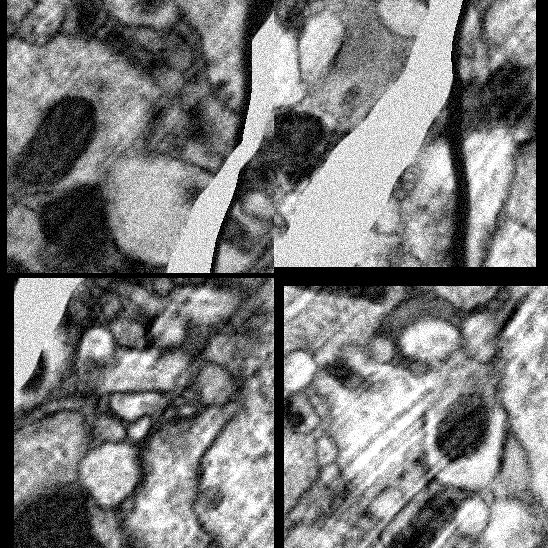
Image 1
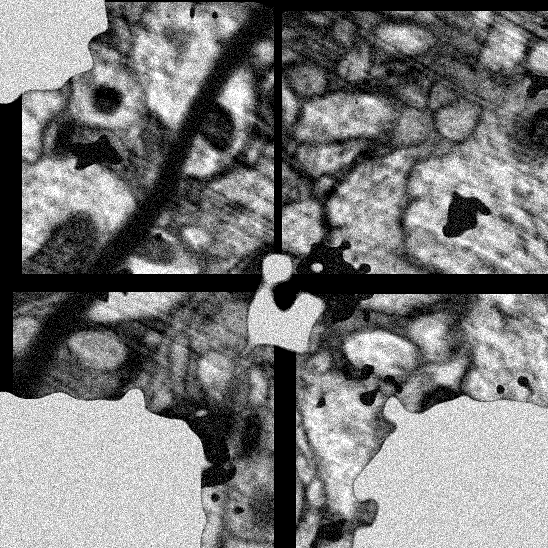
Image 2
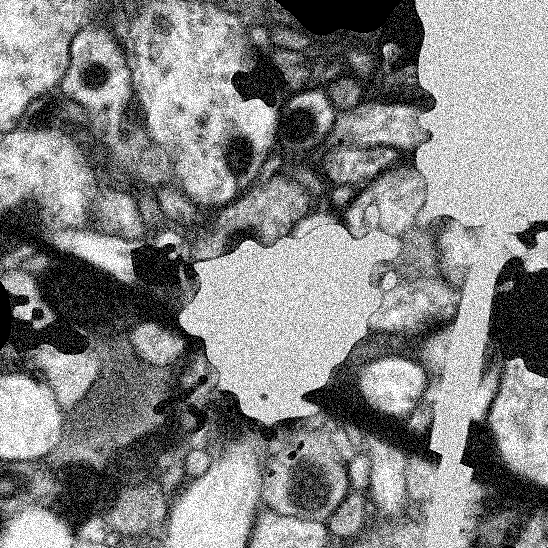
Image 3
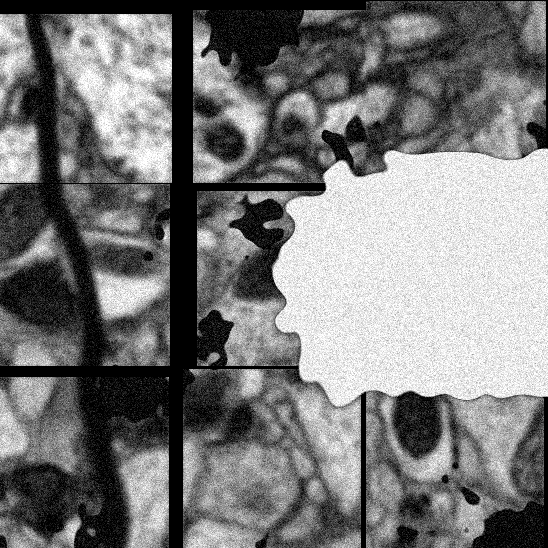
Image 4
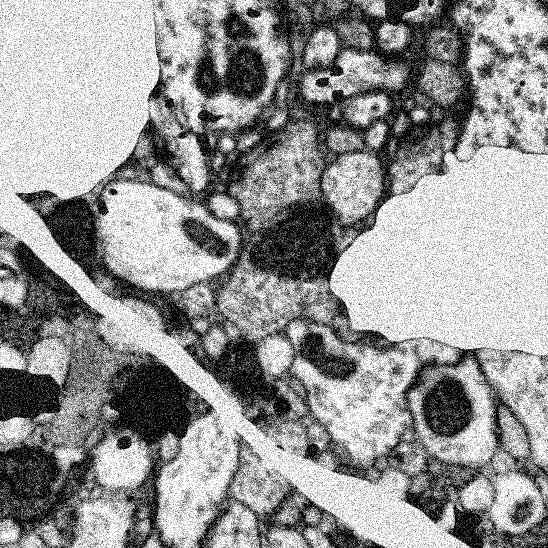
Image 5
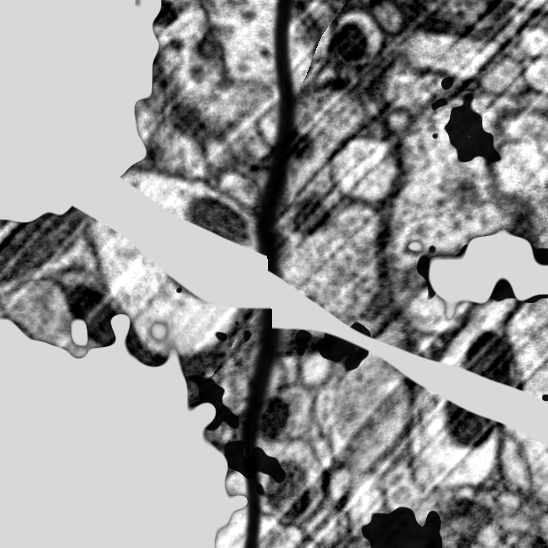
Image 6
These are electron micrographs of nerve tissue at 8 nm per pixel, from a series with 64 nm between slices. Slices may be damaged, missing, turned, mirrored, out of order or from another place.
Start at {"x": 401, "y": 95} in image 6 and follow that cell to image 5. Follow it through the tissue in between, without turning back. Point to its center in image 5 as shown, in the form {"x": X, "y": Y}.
{"x": 361, "y": 111}

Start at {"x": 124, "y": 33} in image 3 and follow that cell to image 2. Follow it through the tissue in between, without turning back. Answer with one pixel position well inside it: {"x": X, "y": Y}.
{"x": 121, "y": 35}

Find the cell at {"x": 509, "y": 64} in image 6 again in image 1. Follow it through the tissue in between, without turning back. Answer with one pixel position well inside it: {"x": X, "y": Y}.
{"x": 216, "y": 386}

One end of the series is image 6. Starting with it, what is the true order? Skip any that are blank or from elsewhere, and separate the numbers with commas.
6, 3, 2, 4, 1, 5

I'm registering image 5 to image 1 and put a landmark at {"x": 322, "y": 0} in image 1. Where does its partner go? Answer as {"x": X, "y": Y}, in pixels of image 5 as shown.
{"x": 50, "y": 320}

